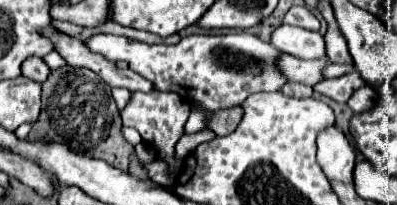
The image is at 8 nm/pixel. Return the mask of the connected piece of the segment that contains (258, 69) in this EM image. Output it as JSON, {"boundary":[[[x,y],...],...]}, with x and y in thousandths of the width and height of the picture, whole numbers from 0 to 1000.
{"boundary":[[[612,151],[577,171],[476,171],[446,220],[370,220],[295,171],[239,171],[219,220],[229,249],[259,259],[275,298],[320,298],[340,356],[355,356],[385,405],[390,444],[436,444],[481,502],[466,654],[521,629],[531,551],[602,522],[632,454],[708,444],[723,405],[718,366],[698,337],[708,259],[688,220]]]}

